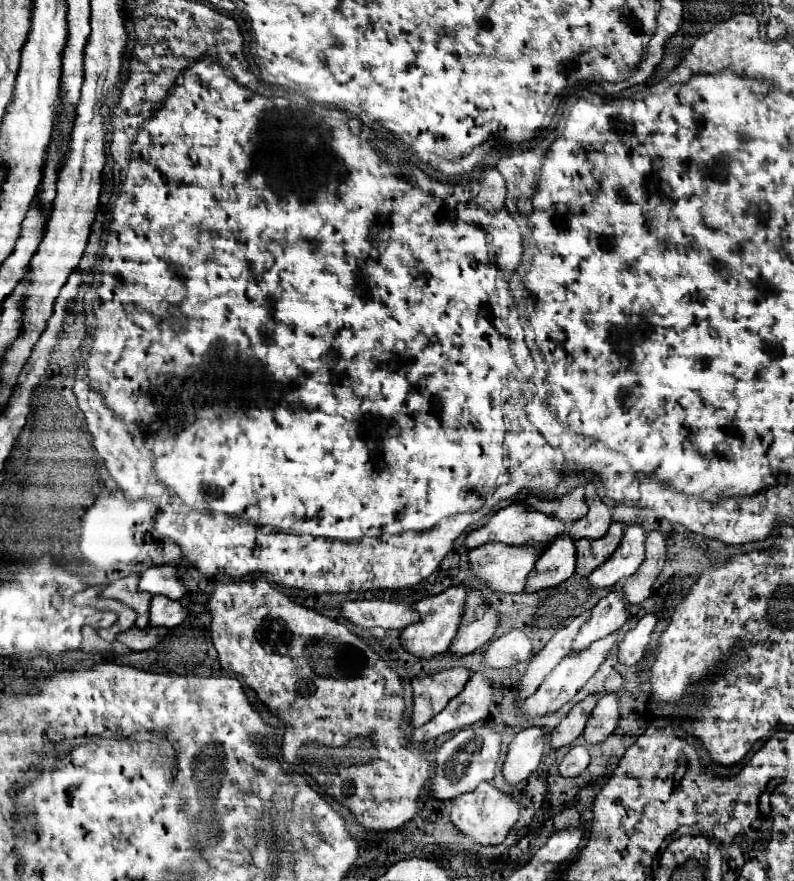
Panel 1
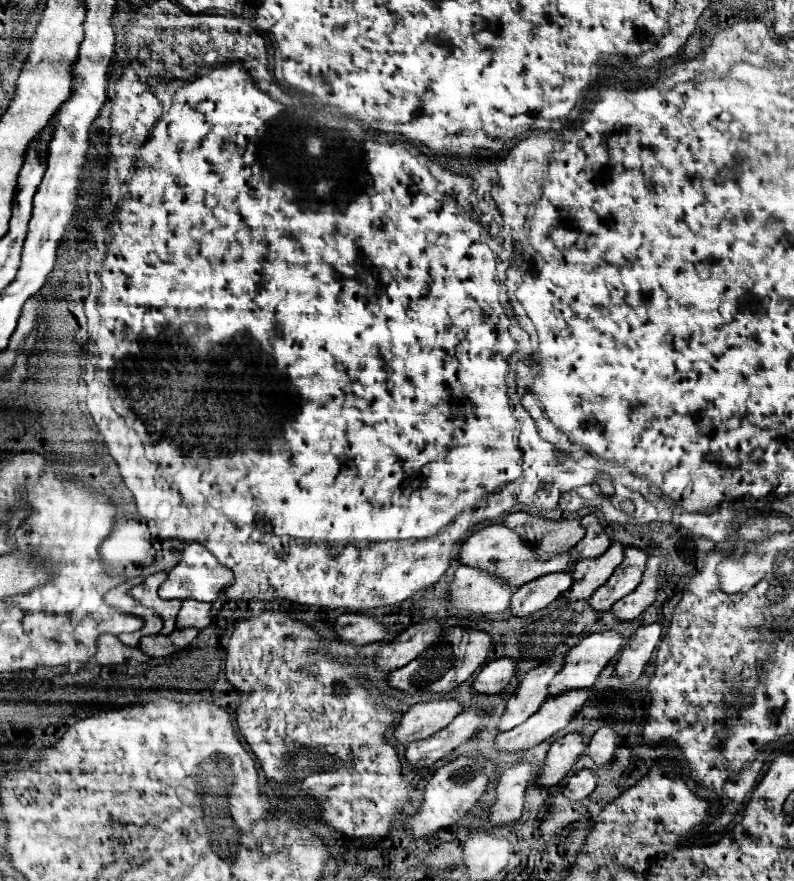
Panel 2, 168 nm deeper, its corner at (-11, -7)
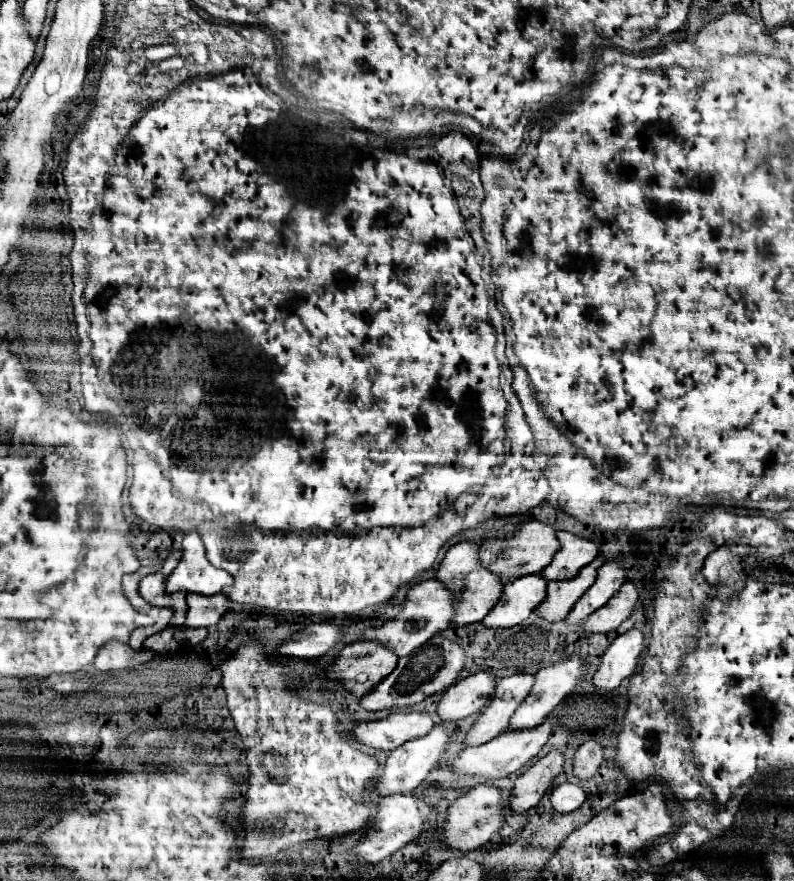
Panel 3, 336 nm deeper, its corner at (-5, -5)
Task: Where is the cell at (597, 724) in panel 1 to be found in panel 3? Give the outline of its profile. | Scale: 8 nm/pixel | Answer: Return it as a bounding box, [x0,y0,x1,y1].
[574,740,602,778]

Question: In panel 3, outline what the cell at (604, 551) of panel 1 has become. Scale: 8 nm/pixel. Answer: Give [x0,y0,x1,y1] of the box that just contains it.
[536,554,606,622]

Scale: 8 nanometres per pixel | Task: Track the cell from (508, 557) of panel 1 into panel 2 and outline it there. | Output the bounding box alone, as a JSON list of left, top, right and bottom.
[448,566,516,616]

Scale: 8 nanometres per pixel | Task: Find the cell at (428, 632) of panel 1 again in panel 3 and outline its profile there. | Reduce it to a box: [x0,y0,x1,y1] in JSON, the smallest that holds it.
[326,640,398,698]

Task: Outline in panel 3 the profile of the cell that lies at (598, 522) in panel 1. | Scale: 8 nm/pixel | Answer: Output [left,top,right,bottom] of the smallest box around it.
[542,532,598,580]

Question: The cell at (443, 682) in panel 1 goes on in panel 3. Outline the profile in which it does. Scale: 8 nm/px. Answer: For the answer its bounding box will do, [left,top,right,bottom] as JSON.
[354,712,438,750]

